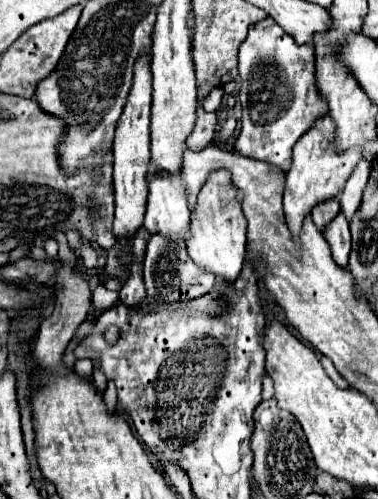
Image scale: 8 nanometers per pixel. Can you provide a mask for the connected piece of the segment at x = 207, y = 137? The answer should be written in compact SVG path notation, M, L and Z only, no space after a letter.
M197 107L197 119L191 135L187 137L189 149L203 149L203 145L211 145L215 137L217 117L215 113L207 113L203 107Z

